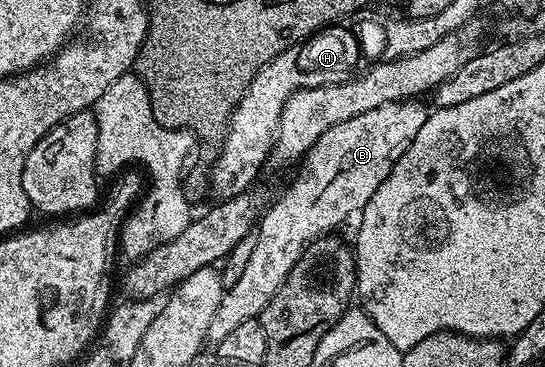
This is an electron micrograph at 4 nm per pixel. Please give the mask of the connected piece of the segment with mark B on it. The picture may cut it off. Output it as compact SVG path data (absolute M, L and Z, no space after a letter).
M419 99L399 100L386 106L378 106L378 110L366 110L366 114L358 114L358 118L350 118L346 122L338 122L338 126L330 126L322 138L312 143L308 155L303 157L304 173L277 198L265 207L255 229L258 234L258 246L254 246L250 263L234 286L226 289L218 311L214 314L214 322L210 322L207 343L219 346L226 334L231 334L242 322L250 322L264 313L264 308L278 294L282 282L294 270L298 258L313 240L319 240L336 230L347 216L355 217L363 212L366 202L374 198L374 190L386 182L386 174L394 170L394 162L406 154L410 142L414 142L414 134L422 130L422 122L426 122L429 109L420 105Z

